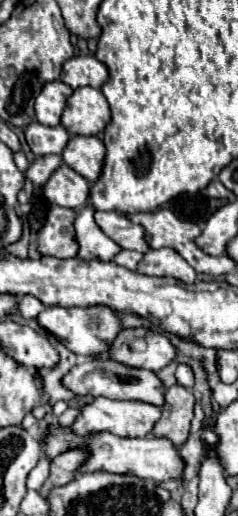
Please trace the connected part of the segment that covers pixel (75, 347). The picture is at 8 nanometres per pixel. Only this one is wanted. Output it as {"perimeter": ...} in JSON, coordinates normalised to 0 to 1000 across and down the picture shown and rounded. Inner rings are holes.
{"perimeter":[[[445,591],[395,595],[202,595],[160,610],[160,626],[176,638],[218,645],[261,669],[277,669],[303,684],[345,692],[387,692],[420,684],[454,684],[479,653],[521,638],[504,610],[471,607]]]}

